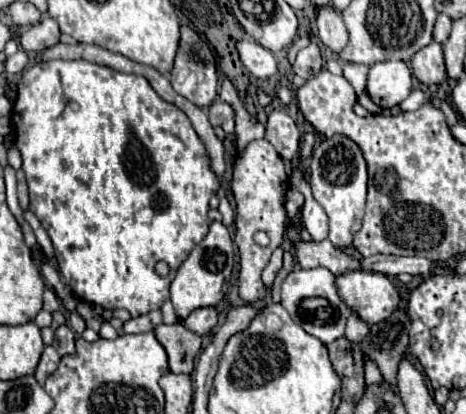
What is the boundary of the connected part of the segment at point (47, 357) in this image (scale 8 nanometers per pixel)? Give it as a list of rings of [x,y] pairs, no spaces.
[[[48,345],[48,347],[44,349],[44,353],[42,353],[42,357],[40,357],[40,363],[38,363],[38,367],[36,367],[36,373],[34,373],[34,377],[38,379],[40,385],[44,385],[46,377],[56,371],[58,363],[60,363],[60,355],[54,351],[54,347]]]

